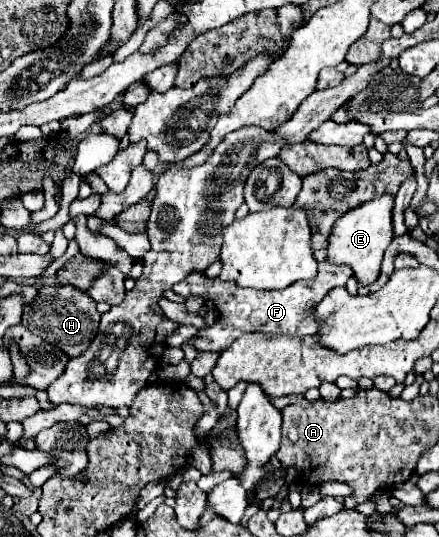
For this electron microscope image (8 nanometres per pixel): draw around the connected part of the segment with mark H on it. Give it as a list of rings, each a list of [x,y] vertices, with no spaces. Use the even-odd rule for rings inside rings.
[[[46,283],[38,287],[36,299],[24,307],[22,323],[32,333],[44,337],[44,341],[60,347],[68,357],[78,357],[82,351],[88,349],[92,339],[96,337],[100,313],[96,311],[96,301],[92,301],[88,293],[76,289],[74,285]]]

